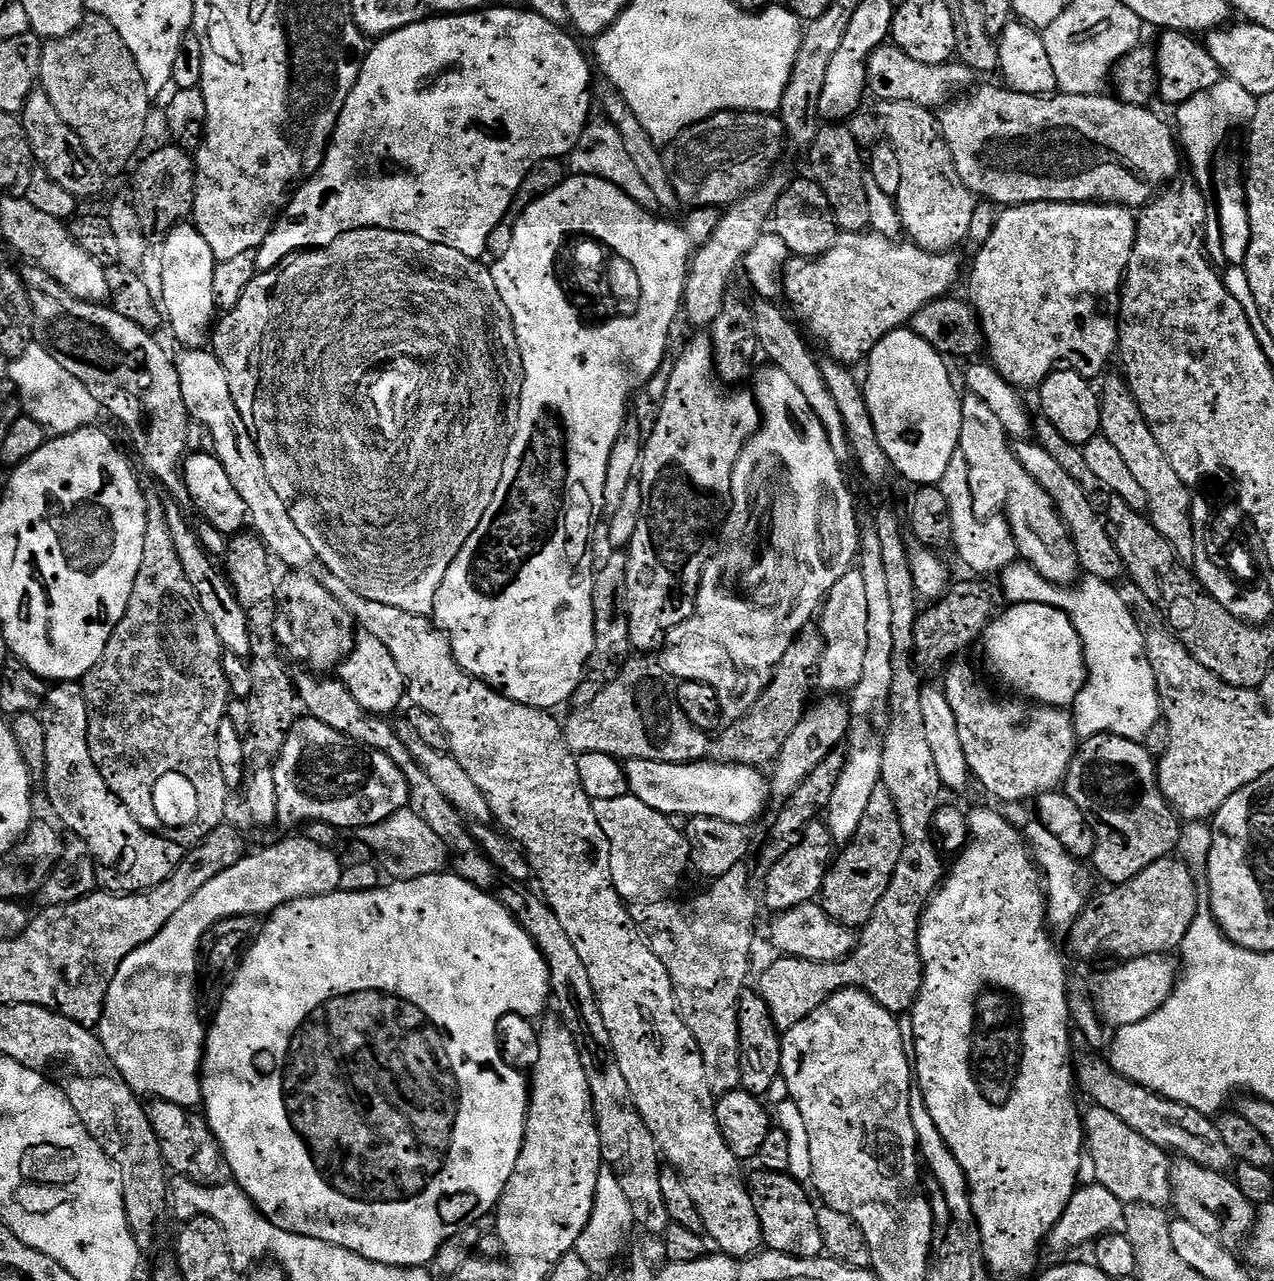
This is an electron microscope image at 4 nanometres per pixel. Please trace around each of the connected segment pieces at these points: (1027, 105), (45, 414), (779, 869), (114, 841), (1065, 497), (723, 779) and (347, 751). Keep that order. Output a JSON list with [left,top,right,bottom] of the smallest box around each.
[[938,87,1182,210],[8,342,102,437],[762,822,834,914],[42,683,177,894],[1015,442,1125,581],[624,760,770,826],[271,719,409,830]]

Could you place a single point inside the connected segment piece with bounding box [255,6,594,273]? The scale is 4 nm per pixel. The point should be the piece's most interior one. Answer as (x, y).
(448, 116)

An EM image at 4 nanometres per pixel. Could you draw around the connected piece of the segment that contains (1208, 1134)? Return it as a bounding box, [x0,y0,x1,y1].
[1074,1055,1233,1174]

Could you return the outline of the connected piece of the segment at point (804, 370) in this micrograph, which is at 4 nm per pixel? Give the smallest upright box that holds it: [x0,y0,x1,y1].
[755,302,853,462]

